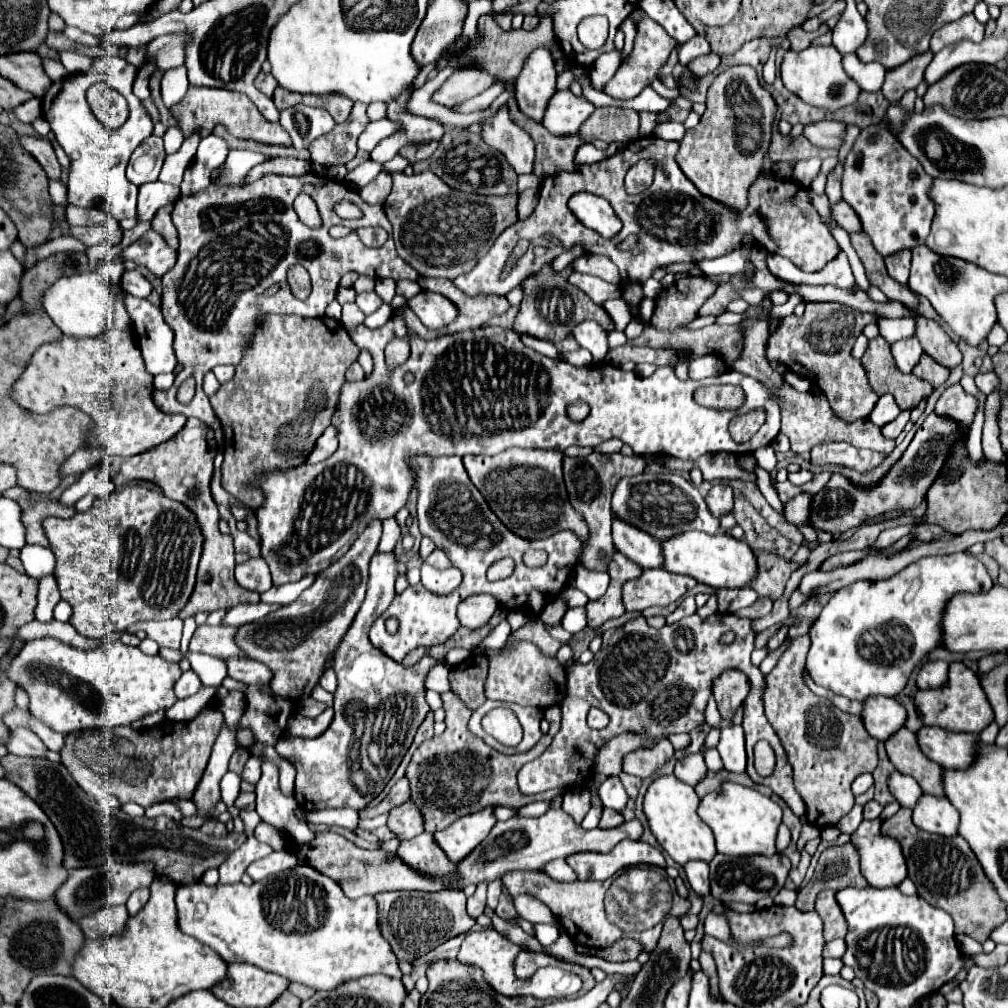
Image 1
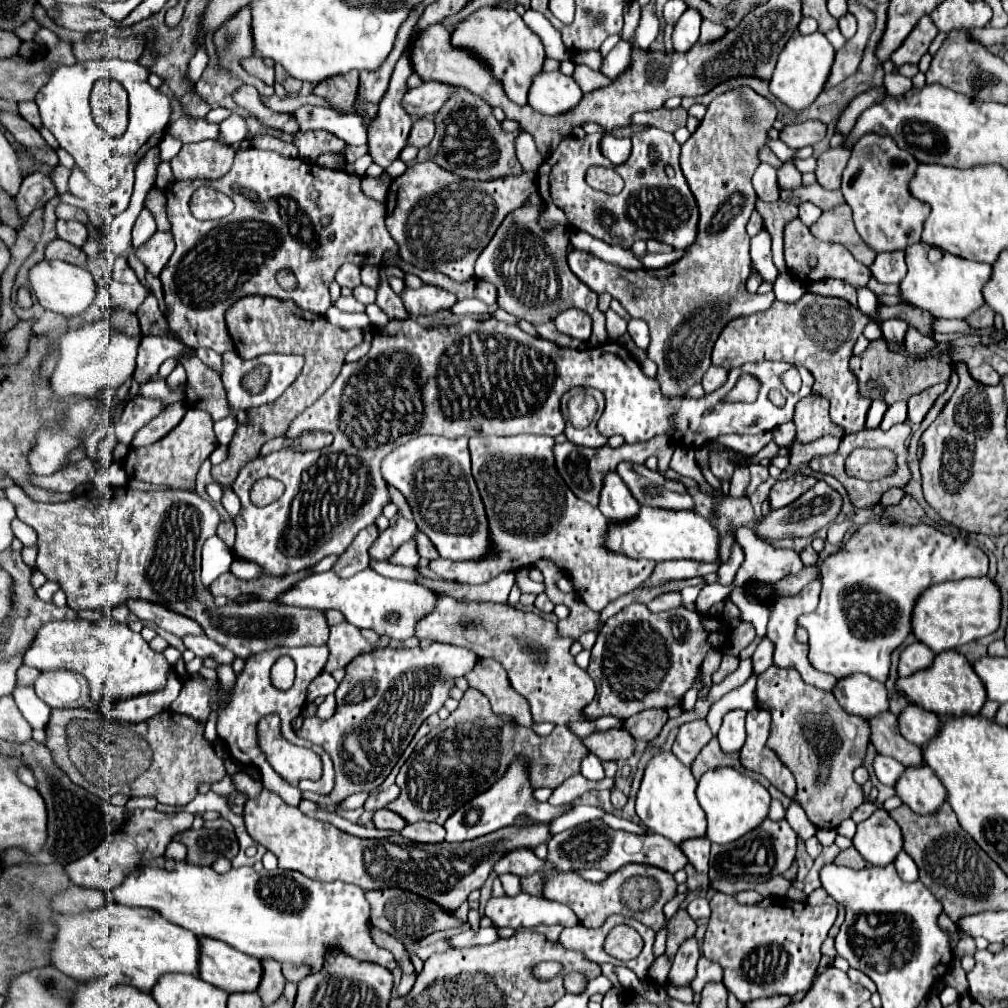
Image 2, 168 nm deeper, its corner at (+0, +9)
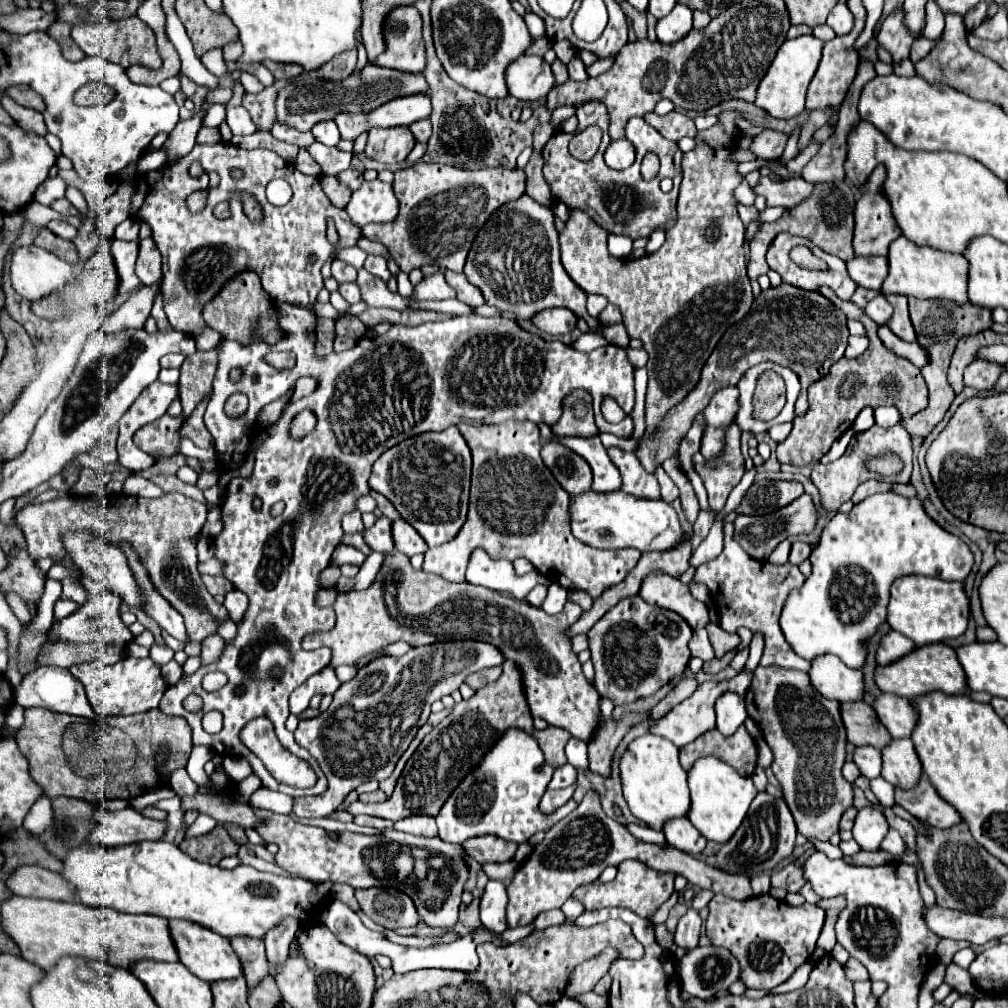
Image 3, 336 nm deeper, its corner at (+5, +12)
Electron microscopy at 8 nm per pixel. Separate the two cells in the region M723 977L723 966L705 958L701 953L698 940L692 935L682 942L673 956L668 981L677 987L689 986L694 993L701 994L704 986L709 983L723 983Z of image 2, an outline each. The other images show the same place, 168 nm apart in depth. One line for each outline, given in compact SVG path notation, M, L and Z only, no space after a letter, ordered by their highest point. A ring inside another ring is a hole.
M694 935L684 940L673 956L673 963L669 971L669 983L677 987L688 987L696 976L697 963L701 954L701 947Z
M703 954L697 963L696 976L690 982L689 987L692 988L694 993L701 994L704 986L709 985L711 982L723 983L724 970L720 963L705 958Z

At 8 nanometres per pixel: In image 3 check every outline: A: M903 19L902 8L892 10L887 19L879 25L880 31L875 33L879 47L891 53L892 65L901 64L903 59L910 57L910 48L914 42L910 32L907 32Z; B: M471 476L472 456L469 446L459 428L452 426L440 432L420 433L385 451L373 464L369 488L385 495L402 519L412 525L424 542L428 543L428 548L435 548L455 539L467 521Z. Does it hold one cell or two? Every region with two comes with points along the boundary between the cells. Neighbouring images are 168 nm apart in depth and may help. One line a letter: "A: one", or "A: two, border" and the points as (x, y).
A: one
B: one

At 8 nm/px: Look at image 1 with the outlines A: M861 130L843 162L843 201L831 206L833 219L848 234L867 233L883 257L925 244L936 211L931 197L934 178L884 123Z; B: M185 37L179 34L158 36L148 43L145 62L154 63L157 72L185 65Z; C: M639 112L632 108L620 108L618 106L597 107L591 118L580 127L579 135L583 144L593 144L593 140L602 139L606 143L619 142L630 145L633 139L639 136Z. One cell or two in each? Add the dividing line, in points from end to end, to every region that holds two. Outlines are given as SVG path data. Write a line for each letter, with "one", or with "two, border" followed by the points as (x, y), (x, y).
A: two, border (843, 200), (858, 215), (863, 231)
B: one
C: one

